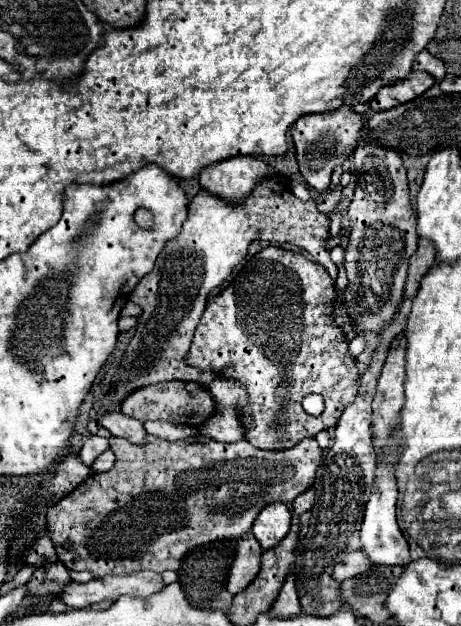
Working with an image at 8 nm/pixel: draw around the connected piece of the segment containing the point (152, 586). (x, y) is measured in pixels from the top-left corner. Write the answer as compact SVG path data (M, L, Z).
M140 571L136 575L106 575L90 583L70 583L64 587L62 601L72 609L86 609L104 599L116 601L120 595L150 597L164 587L162 575L156 571Z

